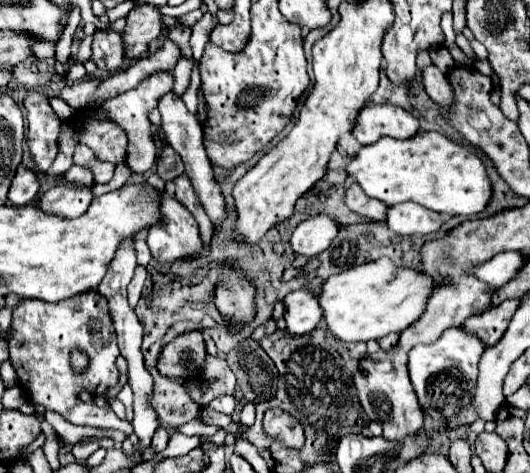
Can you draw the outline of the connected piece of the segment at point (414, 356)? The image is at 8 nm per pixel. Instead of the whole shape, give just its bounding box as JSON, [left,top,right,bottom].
[409,328,485,420]

